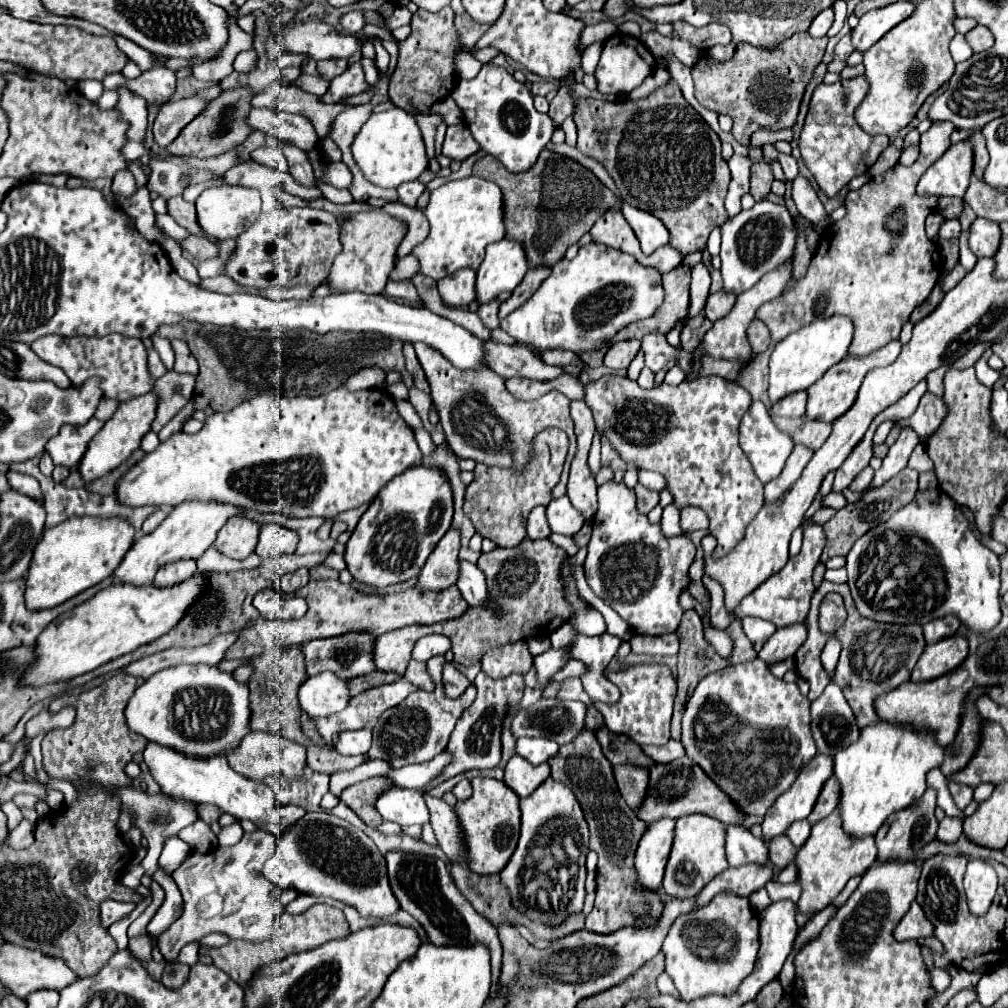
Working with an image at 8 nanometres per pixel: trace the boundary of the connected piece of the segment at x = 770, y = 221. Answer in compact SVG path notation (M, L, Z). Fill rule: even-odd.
M771 200L757 202L751 210L741 210L737 216L729 218L721 226L723 242L721 242L721 274L725 282L725 290L733 294L741 294L759 278L777 268L781 262L793 258L795 248L795 226L785 206L775 204Z

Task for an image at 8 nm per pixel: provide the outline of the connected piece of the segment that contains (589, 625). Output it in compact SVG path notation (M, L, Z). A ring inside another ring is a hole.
M581 548L575 558L567 558L565 568L561 570L561 576L565 578L565 594L569 598L569 604L577 610L577 614L573 616L573 620L569 620L569 624L573 624L573 628L585 636L599 636L607 630L605 620L595 608L591 608L579 596L579 592L575 588L575 580L573 580L573 564L583 564L585 556L587 556L587 548Z

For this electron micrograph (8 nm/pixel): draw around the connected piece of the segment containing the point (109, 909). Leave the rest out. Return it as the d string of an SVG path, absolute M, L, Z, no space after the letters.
M105 900L101 904L101 924L105 928L109 928L113 922L129 916L129 912L133 912L133 902L113 902L113 900Z

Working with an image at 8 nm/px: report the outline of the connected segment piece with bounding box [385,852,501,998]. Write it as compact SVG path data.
M387 852L389 864L389 886L397 896L401 910L409 912L425 930L429 942L437 946L473 946L485 944L491 952L491 970L493 970L493 986L491 998L499 994L499 974L501 974L501 942L497 938L497 928L489 924L483 916L479 916L473 906L465 900L465 896L457 890L453 878L449 876L447 864L435 856L427 854L405 854L405 852Z

